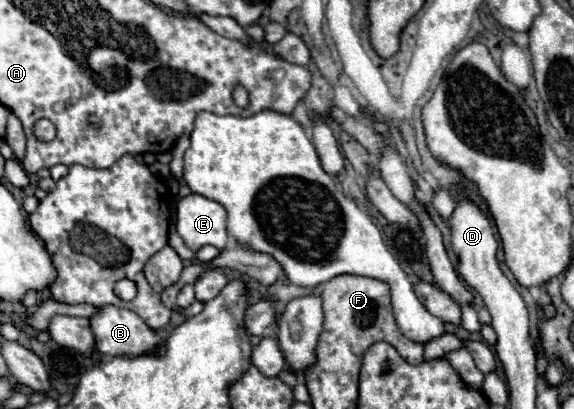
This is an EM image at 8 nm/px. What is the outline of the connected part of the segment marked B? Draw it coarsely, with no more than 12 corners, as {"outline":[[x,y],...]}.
{"outline":[[104,305],[90,319],[102,355],[164,355],[136,313]]}

